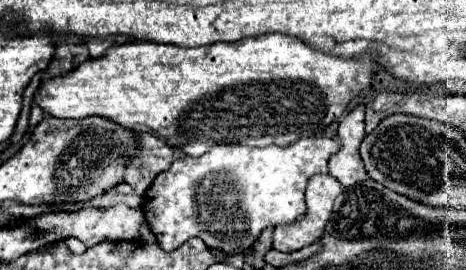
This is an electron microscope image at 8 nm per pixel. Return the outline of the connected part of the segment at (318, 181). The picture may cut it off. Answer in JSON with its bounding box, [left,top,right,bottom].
[274,173,342,251]

